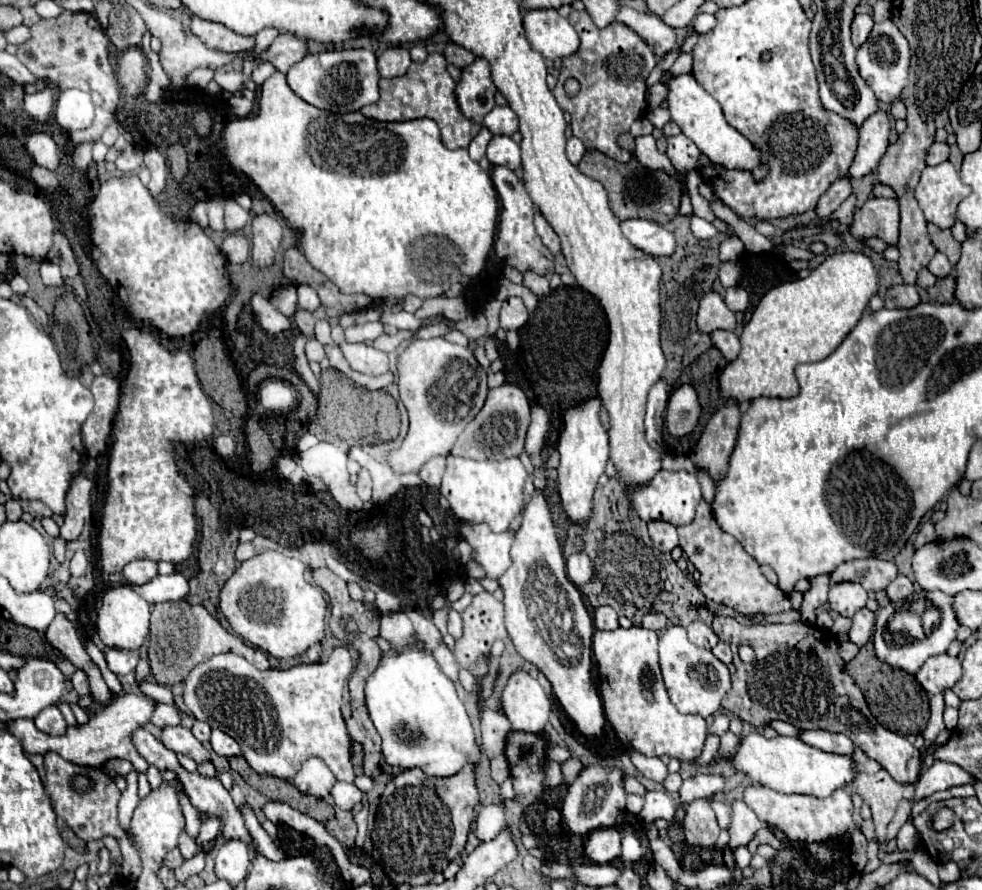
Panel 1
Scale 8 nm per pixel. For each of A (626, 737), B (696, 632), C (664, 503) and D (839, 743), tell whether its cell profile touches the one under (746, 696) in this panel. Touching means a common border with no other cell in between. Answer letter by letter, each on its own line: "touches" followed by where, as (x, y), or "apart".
A: apart
B: touches (715, 632)
C: apart
D: touches (832, 732)

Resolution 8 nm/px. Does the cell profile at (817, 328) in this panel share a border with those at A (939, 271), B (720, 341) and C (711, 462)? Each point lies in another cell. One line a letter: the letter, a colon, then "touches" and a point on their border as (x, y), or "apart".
A: apart
B: touches (738, 353)
C: touches (731, 398)

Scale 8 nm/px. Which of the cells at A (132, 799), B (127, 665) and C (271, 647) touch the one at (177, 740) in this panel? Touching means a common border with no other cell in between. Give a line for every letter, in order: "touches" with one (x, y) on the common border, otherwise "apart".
A: apart
B: apart
C: apart

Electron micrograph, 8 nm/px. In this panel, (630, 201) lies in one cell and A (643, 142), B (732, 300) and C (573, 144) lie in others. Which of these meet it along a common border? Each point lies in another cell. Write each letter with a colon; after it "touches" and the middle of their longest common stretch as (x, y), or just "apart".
A: touches (656, 169)
B: apart
C: touches (581, 158)

